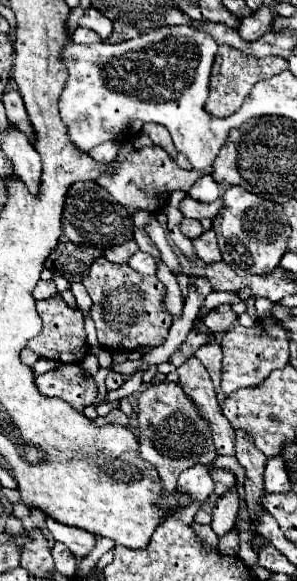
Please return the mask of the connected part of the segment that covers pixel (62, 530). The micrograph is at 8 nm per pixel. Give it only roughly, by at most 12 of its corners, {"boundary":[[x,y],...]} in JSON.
{"boundary":[[45,515],[45,525],[69,551],[83,559],[97,543],[93,533]]}

